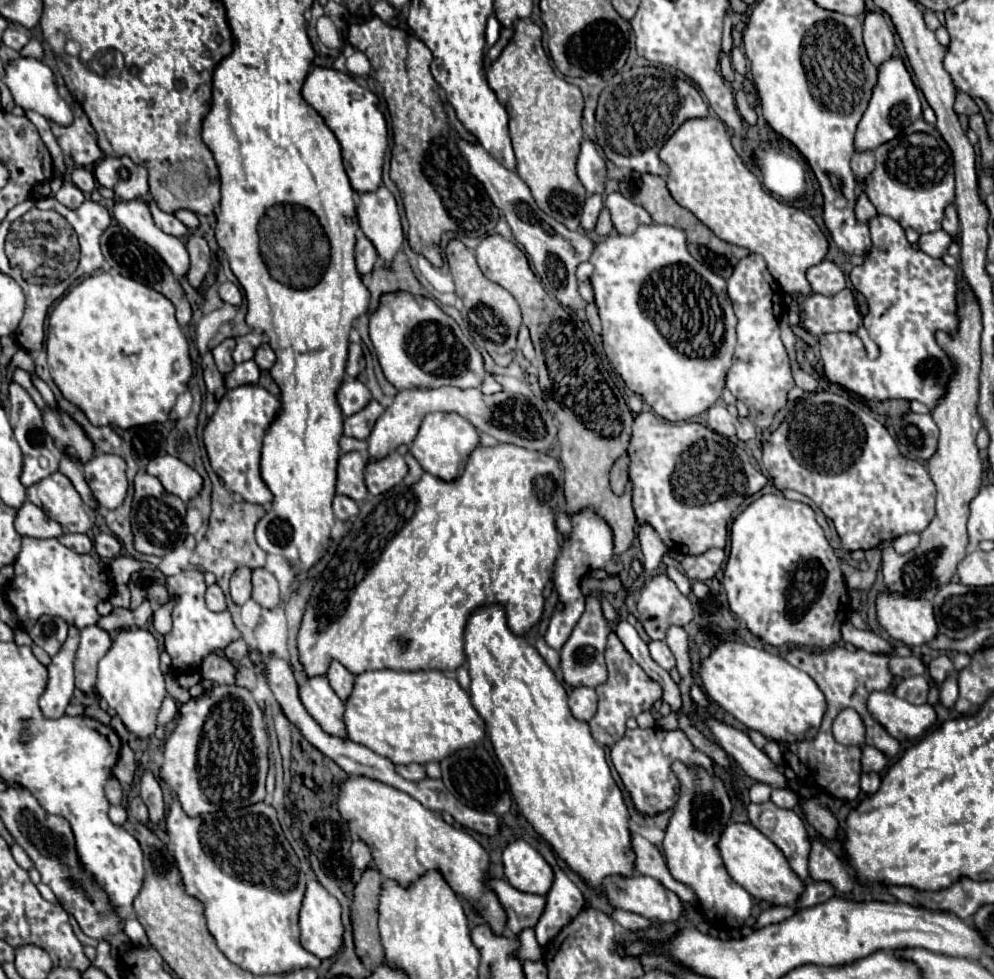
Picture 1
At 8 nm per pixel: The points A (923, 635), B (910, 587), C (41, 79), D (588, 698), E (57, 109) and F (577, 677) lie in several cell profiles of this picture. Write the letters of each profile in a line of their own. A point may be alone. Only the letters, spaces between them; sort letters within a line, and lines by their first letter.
A
B
C E
D
F

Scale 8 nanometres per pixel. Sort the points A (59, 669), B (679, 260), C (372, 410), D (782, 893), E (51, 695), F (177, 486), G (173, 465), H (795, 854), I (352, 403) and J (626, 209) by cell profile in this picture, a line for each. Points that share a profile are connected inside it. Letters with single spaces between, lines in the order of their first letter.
A E
B
C
D
F G
H
I
J

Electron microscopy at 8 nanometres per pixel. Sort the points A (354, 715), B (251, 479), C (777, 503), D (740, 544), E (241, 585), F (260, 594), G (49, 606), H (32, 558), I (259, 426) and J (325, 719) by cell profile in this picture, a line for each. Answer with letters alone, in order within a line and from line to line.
A
B I
C D
E
F
G H
J

